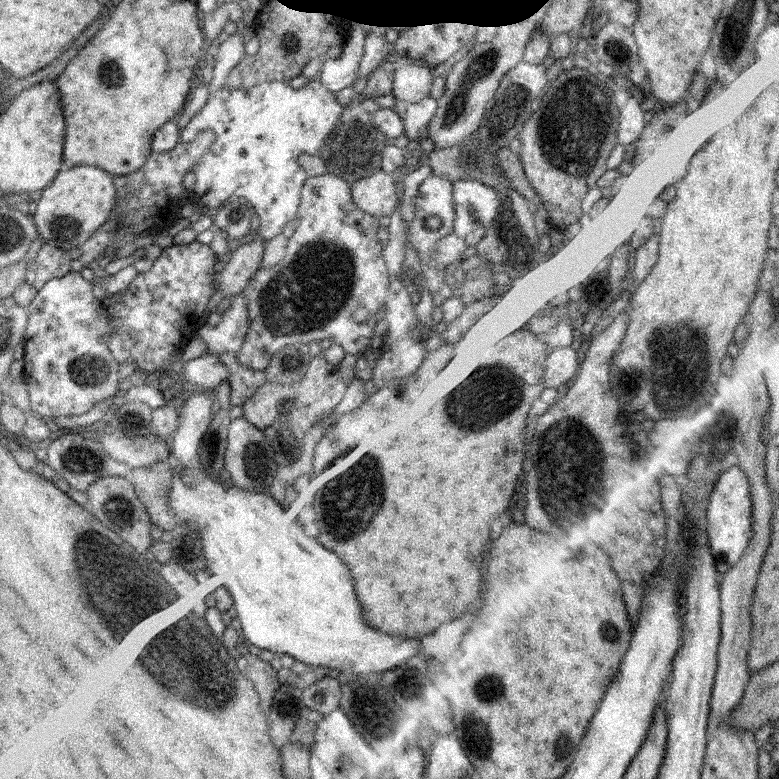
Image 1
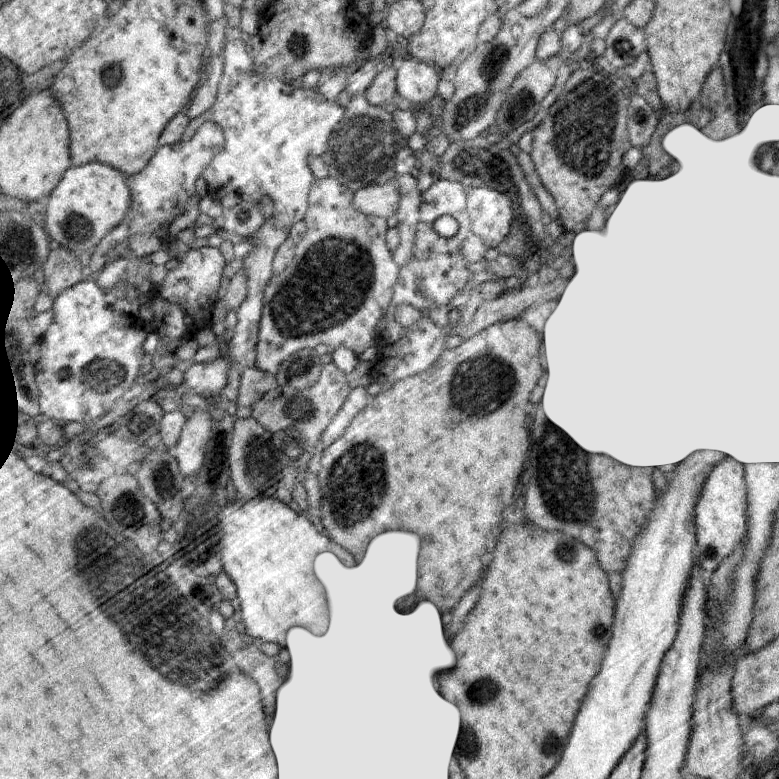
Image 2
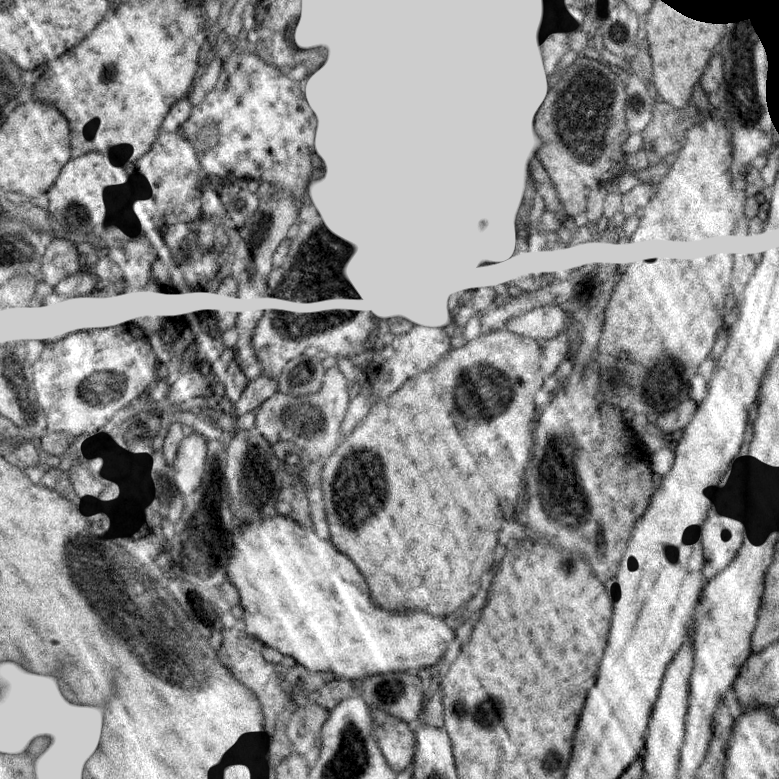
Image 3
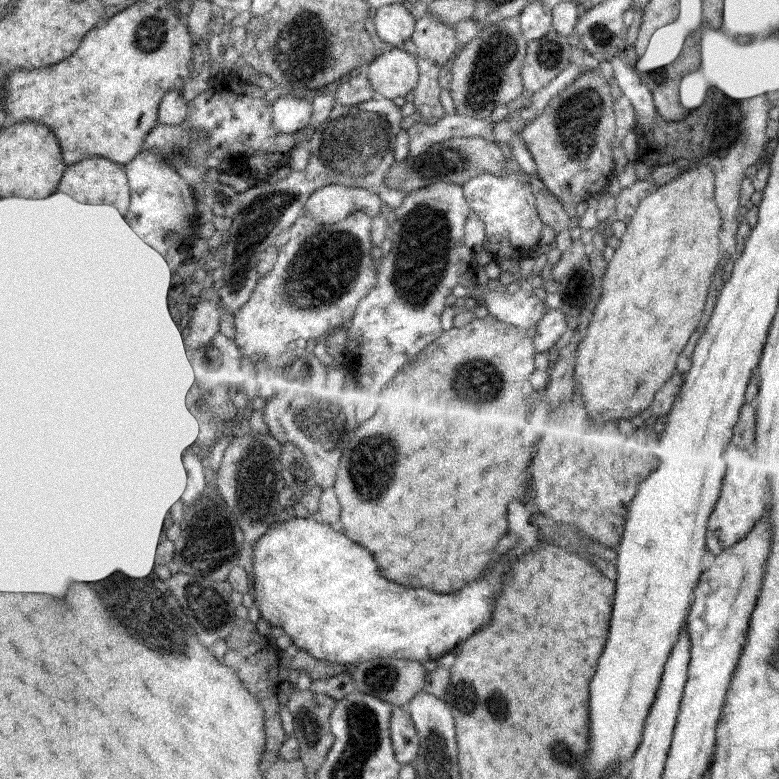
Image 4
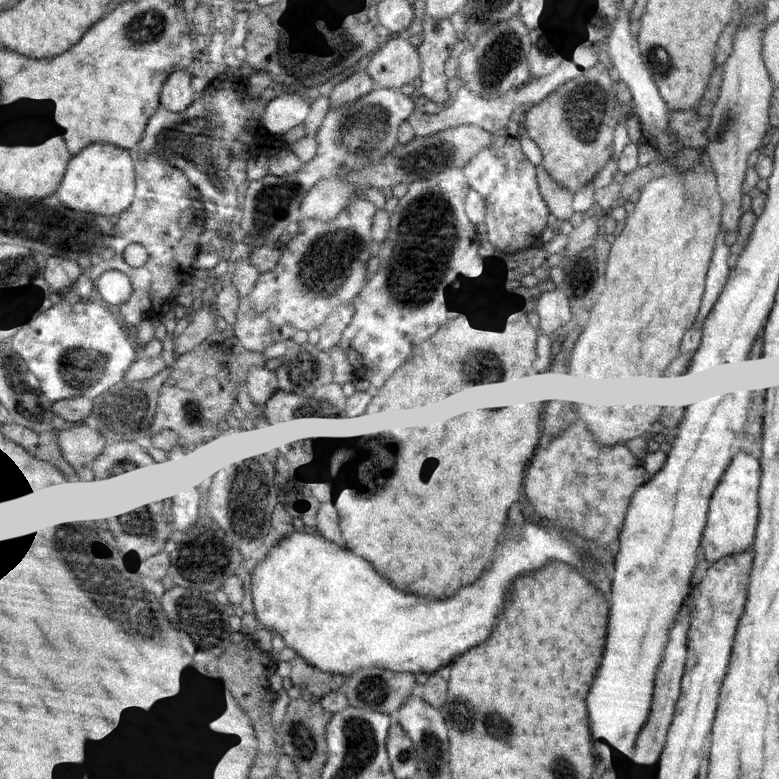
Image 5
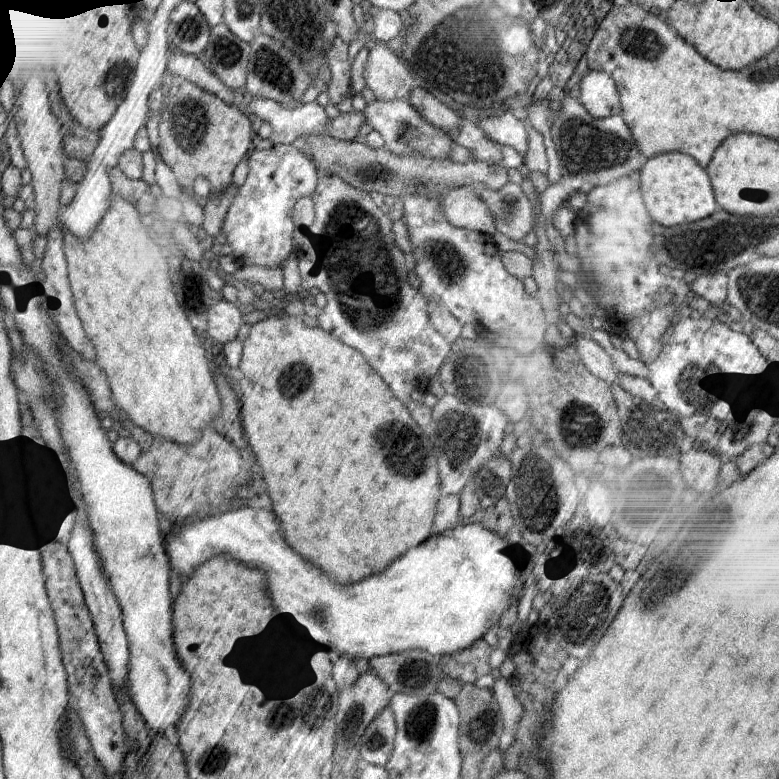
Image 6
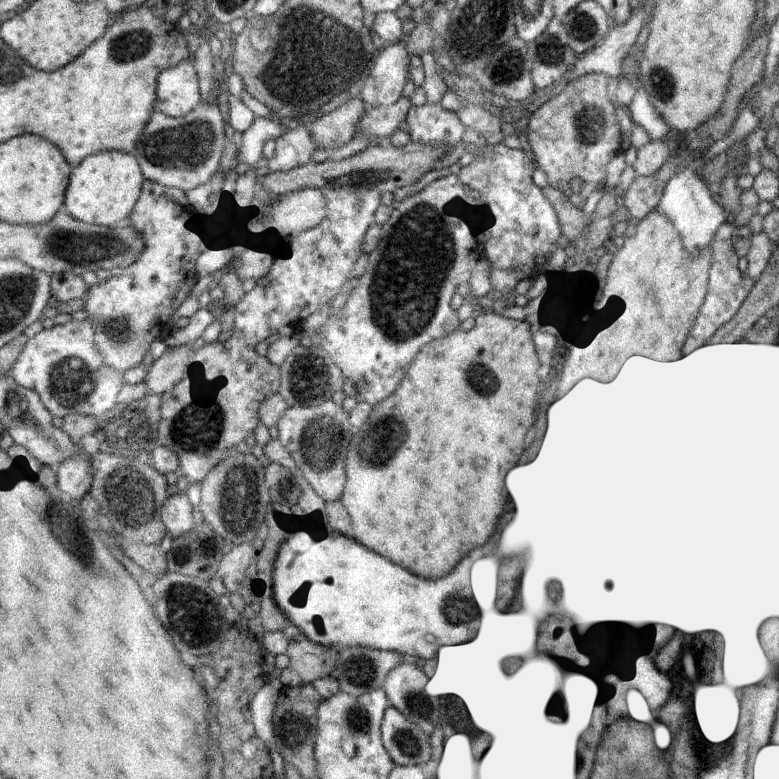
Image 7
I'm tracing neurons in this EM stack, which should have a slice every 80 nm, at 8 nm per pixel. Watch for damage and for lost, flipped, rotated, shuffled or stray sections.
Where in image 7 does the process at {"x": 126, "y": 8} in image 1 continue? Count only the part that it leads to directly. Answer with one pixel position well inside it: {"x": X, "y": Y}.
{"x": 100, "y": 103}

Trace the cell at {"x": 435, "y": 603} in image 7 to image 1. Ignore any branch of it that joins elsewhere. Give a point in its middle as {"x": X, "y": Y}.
{"x": 292, "y": 595}

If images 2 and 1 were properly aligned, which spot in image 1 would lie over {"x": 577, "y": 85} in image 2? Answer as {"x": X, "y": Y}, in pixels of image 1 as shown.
{"x": 567, "y": 83}

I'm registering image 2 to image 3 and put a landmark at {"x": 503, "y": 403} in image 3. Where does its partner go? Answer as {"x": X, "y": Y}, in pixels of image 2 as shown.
{"x": 502, "y": 394}

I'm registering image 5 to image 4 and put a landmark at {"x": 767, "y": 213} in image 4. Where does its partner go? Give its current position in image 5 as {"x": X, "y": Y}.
{"x": 771, "y": 200}

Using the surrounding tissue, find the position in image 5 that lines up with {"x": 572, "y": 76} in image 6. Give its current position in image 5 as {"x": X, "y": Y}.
{"x": 204, "y": 65}

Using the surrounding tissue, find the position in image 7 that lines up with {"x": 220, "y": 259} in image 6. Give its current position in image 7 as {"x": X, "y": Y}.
{"x": 558, "y": 259}

